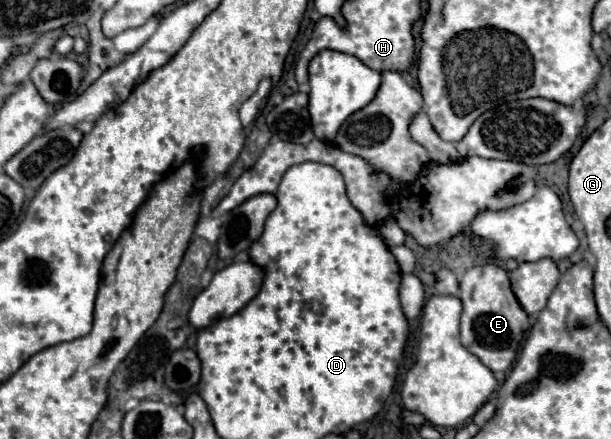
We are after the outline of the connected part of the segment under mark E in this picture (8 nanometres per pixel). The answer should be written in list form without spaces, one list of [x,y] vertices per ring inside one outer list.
[[[496,263],[468,269],[460,279],[460,299],[464,303],[464,311],[460,317],[462,345],[494,373],[508,371],[516,357],[516,349],[530,329],[530,319],[524,309],[520,309],[520,303],[512,293],[508,273]]]

